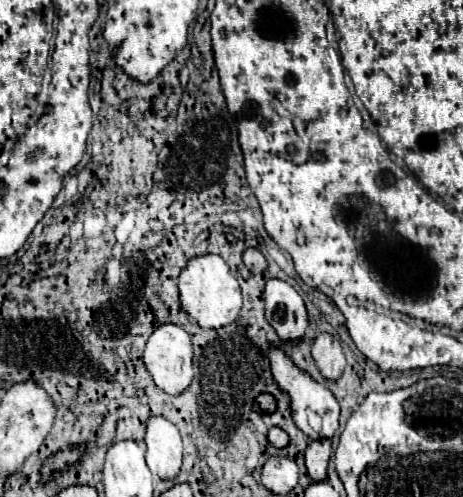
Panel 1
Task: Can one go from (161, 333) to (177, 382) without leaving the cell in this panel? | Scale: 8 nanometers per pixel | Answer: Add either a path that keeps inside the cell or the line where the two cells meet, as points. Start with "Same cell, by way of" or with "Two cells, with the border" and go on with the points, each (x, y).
Same cell, by way of (171, 358)

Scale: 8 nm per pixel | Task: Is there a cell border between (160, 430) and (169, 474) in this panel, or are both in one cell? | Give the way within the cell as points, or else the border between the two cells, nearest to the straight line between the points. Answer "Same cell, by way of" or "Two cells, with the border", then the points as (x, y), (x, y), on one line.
Same cell, by way of (164, 452)

